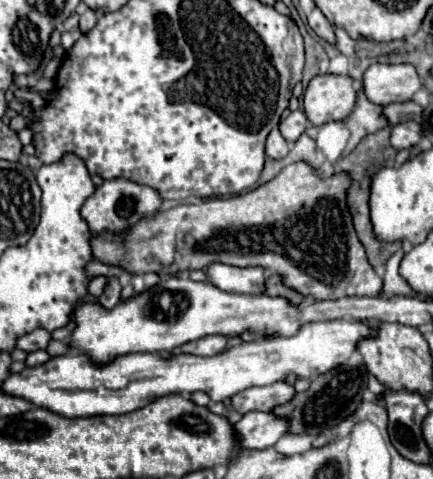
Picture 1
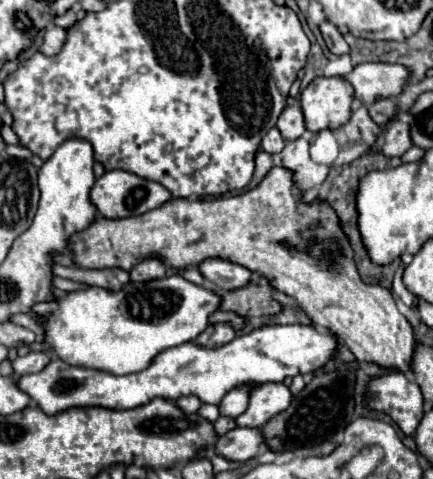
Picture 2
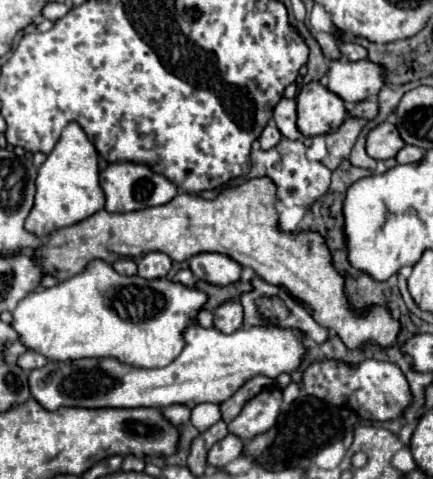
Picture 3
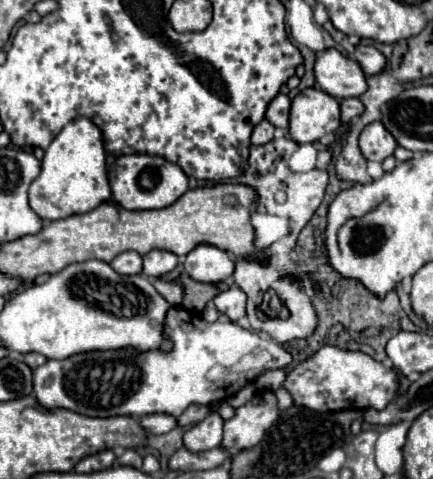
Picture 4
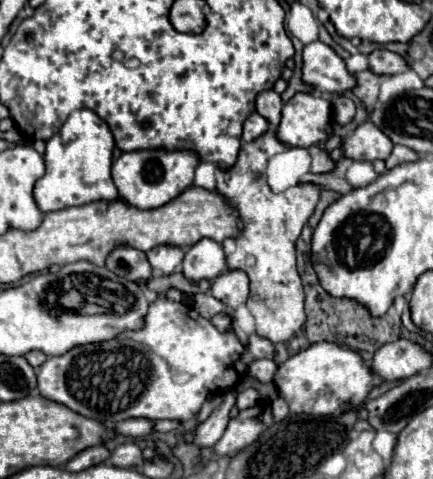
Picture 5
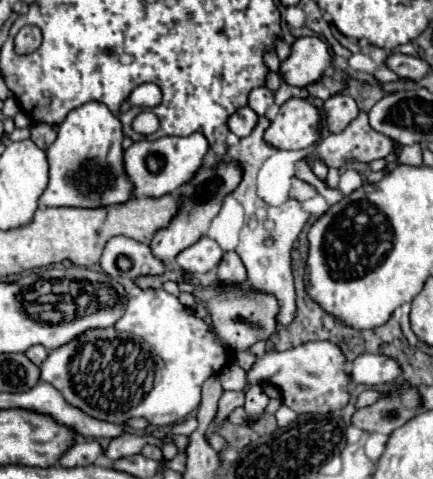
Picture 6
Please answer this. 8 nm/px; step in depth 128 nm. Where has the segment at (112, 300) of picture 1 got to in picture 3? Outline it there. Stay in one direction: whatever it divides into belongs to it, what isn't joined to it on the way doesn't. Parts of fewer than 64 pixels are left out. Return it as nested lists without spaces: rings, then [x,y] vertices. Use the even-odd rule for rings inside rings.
[[[116,260],[116,264],[112,264],[112,268],[118,272],[118,274],[124,274],[124,276],[134,276],[136,274],[136,264],[134,260]]]

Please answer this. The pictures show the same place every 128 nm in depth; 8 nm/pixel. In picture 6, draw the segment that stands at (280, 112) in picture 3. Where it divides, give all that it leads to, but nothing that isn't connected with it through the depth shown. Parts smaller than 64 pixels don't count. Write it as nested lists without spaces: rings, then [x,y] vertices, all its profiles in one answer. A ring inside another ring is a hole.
[[[262,86],[262,88],[254,88],[250,92],[250,98],[248,98],[248,106],[258,114],[258,116],[266,116],[266,110],[268,106],[274,104],[274,94]]]

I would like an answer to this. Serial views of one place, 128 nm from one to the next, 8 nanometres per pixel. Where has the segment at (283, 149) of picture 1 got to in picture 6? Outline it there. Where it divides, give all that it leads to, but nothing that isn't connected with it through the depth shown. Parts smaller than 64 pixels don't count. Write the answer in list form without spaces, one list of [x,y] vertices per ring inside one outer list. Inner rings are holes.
[[[240,108],[240,112],[232,114],[228,120],[230,132],[234,132],[238,138],[250,136],[250,132],[254,130],[256,124],[258,124],[258,116],[256,116],[256,112],[252,112],[252,108]]]

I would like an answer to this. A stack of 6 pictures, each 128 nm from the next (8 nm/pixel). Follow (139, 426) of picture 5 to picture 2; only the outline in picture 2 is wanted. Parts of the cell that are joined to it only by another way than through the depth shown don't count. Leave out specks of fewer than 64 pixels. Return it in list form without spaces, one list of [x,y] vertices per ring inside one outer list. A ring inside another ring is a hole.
[[[184,396],[184,398],[180,398],[180,400],[176,400],[176,404],[184,410],[184,412],[198,412],[200,410],[200,406],[202,406],[202,402],[196,398],[196,396]]]

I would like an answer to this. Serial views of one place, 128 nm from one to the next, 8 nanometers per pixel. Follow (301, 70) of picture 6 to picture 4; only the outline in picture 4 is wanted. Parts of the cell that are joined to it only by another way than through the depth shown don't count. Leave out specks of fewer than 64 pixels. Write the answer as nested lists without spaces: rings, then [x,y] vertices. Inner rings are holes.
[[[336,48],[316,54],[314,76],[316,84],[338,100],[358,98],[368,90],[366,74],[360,64],[348,56],[342,56]]]

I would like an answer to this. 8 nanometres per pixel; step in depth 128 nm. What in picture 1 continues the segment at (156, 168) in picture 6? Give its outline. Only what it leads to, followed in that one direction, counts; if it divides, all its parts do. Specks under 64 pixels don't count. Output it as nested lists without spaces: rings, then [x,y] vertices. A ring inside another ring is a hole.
[[[116,178],[116,180],[106,180],[84,202],[82,218],[88,222],[90,232],[96,236],[100,232],[116,232],[116,234],[126,236],[130,232],[130,228],[136,226],[146,216],[146,212],[148,212],[148,216],[152,216],[160,204],[162,204],[162,200],[156,190],[136,184],[136,182],[130,182],[130,180],[124,180],[124,178]]]

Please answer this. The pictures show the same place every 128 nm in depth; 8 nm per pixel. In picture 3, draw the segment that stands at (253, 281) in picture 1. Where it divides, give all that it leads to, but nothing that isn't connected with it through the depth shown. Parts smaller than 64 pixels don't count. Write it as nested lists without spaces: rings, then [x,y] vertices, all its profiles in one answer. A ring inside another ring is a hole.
[[[216,252],[192,256],[192,260],[188,264],[190,264],[190,270],[194,272],[194,276],[198,280],[204,280],[204,282],[216,284],[216,286],[234,284],[242,276],[240,264],[236,264],[230,256],[216,254]]]

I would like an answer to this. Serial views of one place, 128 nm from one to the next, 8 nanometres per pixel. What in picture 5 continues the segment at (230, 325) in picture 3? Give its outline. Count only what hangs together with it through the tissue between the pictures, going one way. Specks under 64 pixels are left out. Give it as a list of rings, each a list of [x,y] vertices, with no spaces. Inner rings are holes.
[[[228,270],[212,282],[212,296],[236,310],[248,298],[248,276],[240,270]]]

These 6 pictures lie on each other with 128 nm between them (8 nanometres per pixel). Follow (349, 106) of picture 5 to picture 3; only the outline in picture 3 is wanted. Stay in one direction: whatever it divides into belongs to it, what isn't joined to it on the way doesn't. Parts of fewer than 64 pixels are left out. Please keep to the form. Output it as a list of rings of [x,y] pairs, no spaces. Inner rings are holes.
[[[376,98],[358,102],[356,108],[354,108],[350,114],[352,114],[352,116],[364,116],[366,120],[374,120],[374,118],[378,116],[378,102],[376,102]]]

